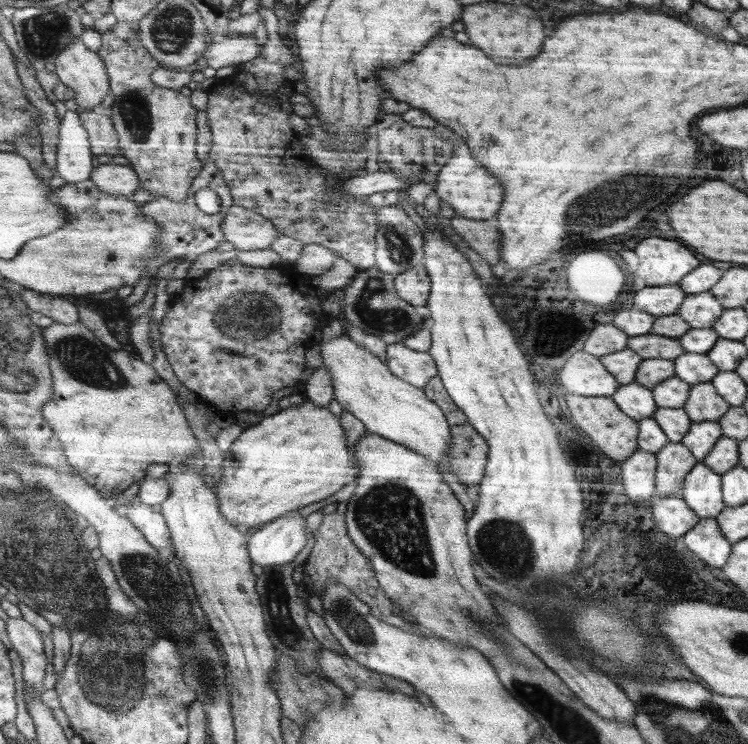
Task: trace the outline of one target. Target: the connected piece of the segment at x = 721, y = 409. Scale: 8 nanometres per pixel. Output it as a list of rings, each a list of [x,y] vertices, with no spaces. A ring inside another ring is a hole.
[[[712,382],[698,383],[692,386],[689,398],[683,409],[693,423],[717,421],[730,410],[731,404],[719,395]]]

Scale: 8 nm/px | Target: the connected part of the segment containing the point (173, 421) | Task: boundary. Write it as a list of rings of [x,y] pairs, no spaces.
[[[56,321],[52,326],[45,329],[46,346],[48,346],[48,354],[50,356],[50,366],[52,366],[56,393],[50,399],[50,402],[44,407],[44,414],[48,422],[53,426],[58,438],[62,440],[66,454],[70,460],[70,464],[80,472],[90,484],[97,487],[105,498],[111,500],[114,494],[126,491],[132,484],[144,480],[148,476],[150,466],[154,464],[168,464],[170,461],[184,461],[198,449],[198,440],[194,436],[191,428],[188,428],[188,422],[182,414],[182,410],[176,406],[176,396],[170,390],[170,386],[166,384],[166,380],[158,374],[158,370],[153,365],[148,364],[144,359],[135,358],[130,352],[124,349],[117,351],[110,345],[104,343],[92,329],[88,328],[84,323],[64,324]]]

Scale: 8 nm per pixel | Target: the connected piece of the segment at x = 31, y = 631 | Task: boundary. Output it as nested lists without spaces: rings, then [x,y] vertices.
[[[9,617],[7,630],[13,648],[20,654],[24,664],[24,680],[36,694],[42,694],[46,689],[46,644],[42,632],[27,618]]]

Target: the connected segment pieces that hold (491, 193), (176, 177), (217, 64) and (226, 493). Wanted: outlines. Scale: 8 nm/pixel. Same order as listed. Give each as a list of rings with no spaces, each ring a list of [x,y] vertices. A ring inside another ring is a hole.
[[[456,134],[457,141],[454,145],[452,157],[442,166],[437,174],[437,182],[434,185],[436,196],[450,204],[450,208],[456,210],[456,214],[474,220],[488,220],[496,216],[500,204],[502,204],[502,188],[498,186],[498,180],[488,176],[472,158],[468,152],[463,138]]]
[[[118,23],[111,31],[102,35],[103,46],[99,50],[99,54],[105,59],[106,66],[109,67],[112,92],[115,96],[111,114],[122,142],[121,155],[130,160],[131,166],[137,170],[142,180],[142,188],[149,190],[154,195],[154,199],[166,197],[182,202],[188,197],[190,182],[194,182],[194,177],[198,176],[203,169],[202,162],[196,160],[196,152],[194,152],[196,132],[198,132],[196,108],[190,104],[189,96],[168,90],[155,82],[153,75],[160,69],[161,62],[143,46],[139,36],[140,31],[136,34],[134,29],[136,27],[129,23]]]
[[[253,34],[216,39],[203,53],[209,70],[245,63],[260,55],[259,45]]]
[[[304,401],[298,406],[288,407],[274,415],[264,417],[258,424],[244,429],[224,452],[222,477],[212,490],[217,495],[222,517],[231,526],[251,529],[327,499],[342,486],[358,480],[358,474],[360,462],[356,458],[356,452],[350,454],[348,451],[340,417],[328,408]]]

